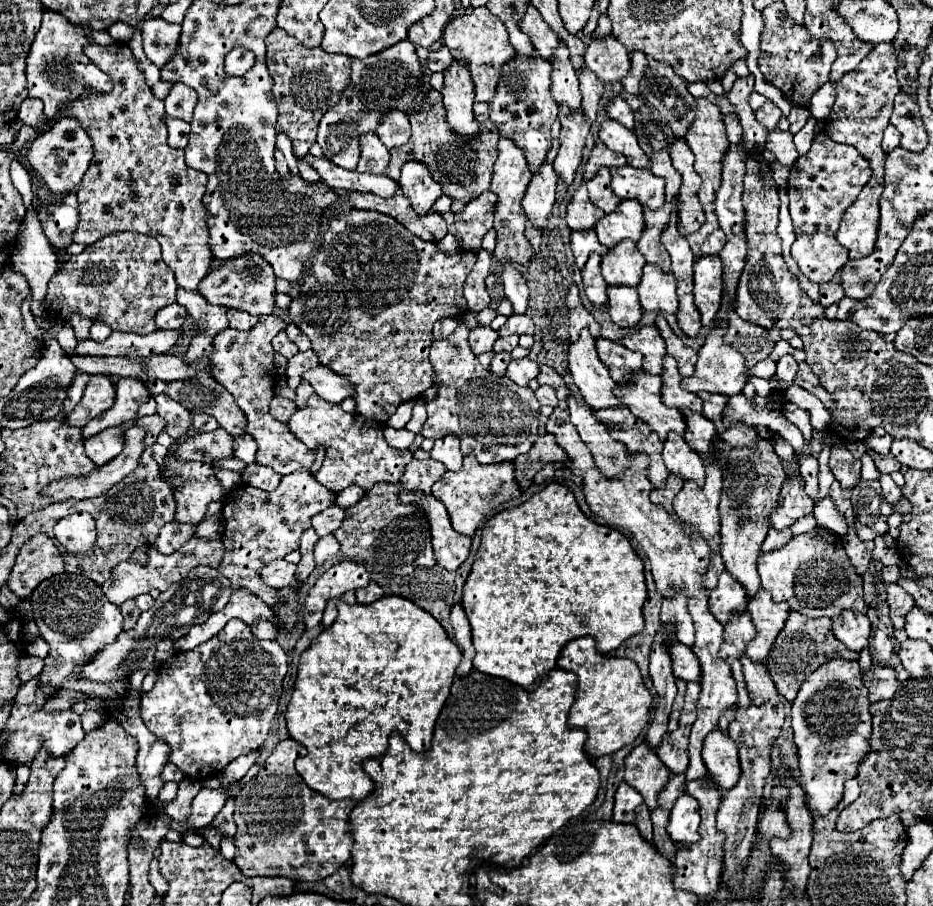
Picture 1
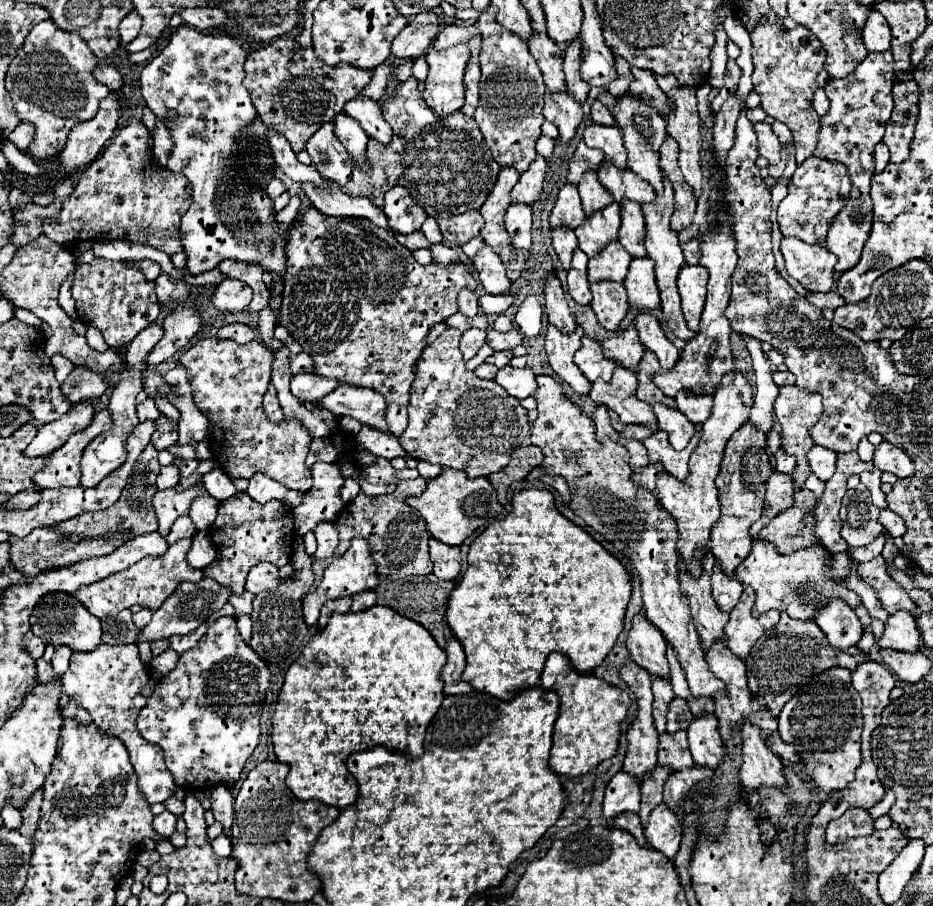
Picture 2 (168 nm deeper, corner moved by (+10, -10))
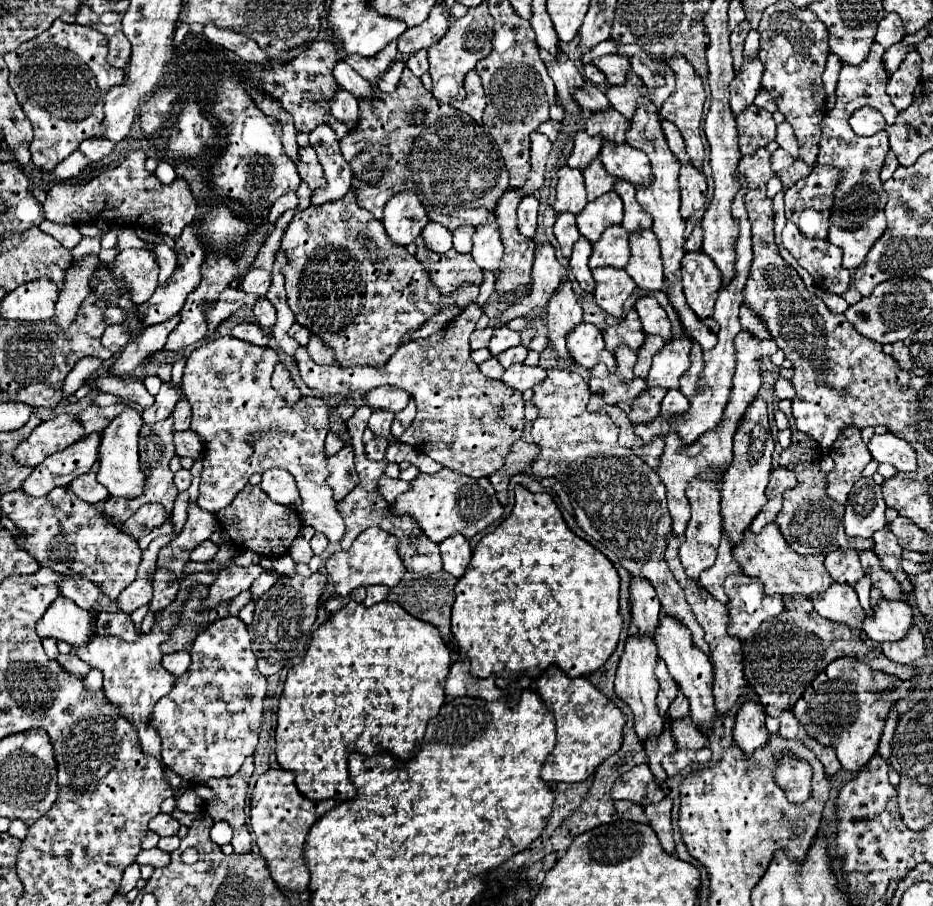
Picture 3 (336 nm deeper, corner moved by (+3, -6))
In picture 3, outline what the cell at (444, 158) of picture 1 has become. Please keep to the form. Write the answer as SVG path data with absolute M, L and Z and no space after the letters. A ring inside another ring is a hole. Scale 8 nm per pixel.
M403 71L403 77L393 93L375 91L373 107L369 107L365 101L359 101L359 123L353 131L347 133L347 137L341 139L341 153L349 161L355 179L353 179L353 195L357 199L357 205L371 211L375 219L383 219L383 207L385 203L399 191L415 191L419 201L427 211L455 211L455 207L485 207L489 211L495 209L497 199L501 193L509 187L509 175L503 167L501 151L497 143L491 139L487 127L481 121L471 119L469 115L463 115L463 111L455 109L453 105L439 103L435 97L423 87L421 79L411 75L411 71ZM415 109L425 109L425 121L419 125L413 125L413 113ZM375 167L383 167L383 175L377 183L363 181L363 173Z

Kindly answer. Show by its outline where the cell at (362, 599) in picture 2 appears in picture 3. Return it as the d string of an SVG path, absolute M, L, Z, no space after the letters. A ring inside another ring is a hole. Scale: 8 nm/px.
M373 585L373 587L367 587L367 599L363 601L365 607L373 607L375 603L381 603L387 599L387 591L389 587L385 585Z

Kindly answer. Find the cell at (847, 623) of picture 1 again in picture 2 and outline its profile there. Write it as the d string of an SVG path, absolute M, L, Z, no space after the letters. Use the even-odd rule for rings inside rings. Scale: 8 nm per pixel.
M828 599L828 603L818 611L814 621L824 631L832 647L848 649L856 645L862 637L860 619L856 617L854 609L840 599Z

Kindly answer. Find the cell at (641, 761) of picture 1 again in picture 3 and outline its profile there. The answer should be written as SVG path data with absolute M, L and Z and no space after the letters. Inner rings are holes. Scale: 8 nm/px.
M647 635L629 637L625 643L625 651L621 655L619 667L617 667L615 691L619 699L623 699L631 707L633 721L635 721L635 733L639 735L641 743L645 743L647 739L659 739L665 727L655 707L655 697L659 691L659 681L655 679L655 665L657 665L657 645L653 643L653 639Z

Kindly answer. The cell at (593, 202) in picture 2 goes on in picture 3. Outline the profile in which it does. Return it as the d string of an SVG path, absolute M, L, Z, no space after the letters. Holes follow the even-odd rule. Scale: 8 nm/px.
M595 159L595 161L583 171L583 177L585 177L587 199L589 199L589 201L595 201L597 197L609 193L609 191L615 187L615 183L617 183L617 179L603 169L603 165L601 165L599 159Z

